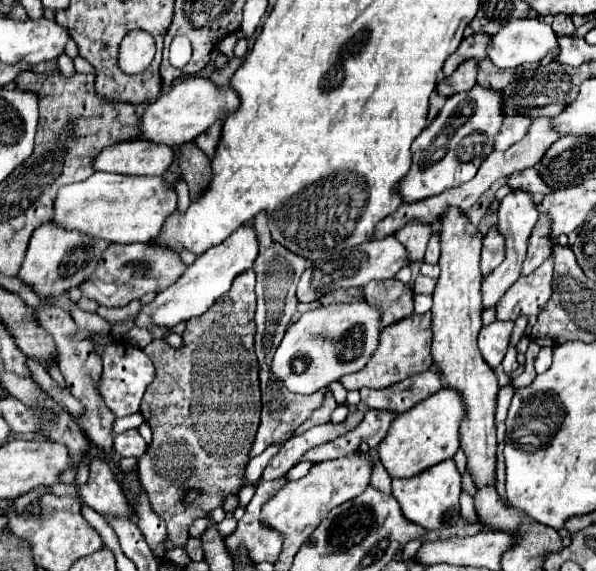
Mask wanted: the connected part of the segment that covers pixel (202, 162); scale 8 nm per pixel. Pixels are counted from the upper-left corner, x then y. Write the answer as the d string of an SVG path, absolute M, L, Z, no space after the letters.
M188 142L182 148L182 154L178 156L178 164L182 168L182 176L188 182L190 188L190 200L198 200L202 196L202 190L212 180L212 166L206 154L194 144Z

